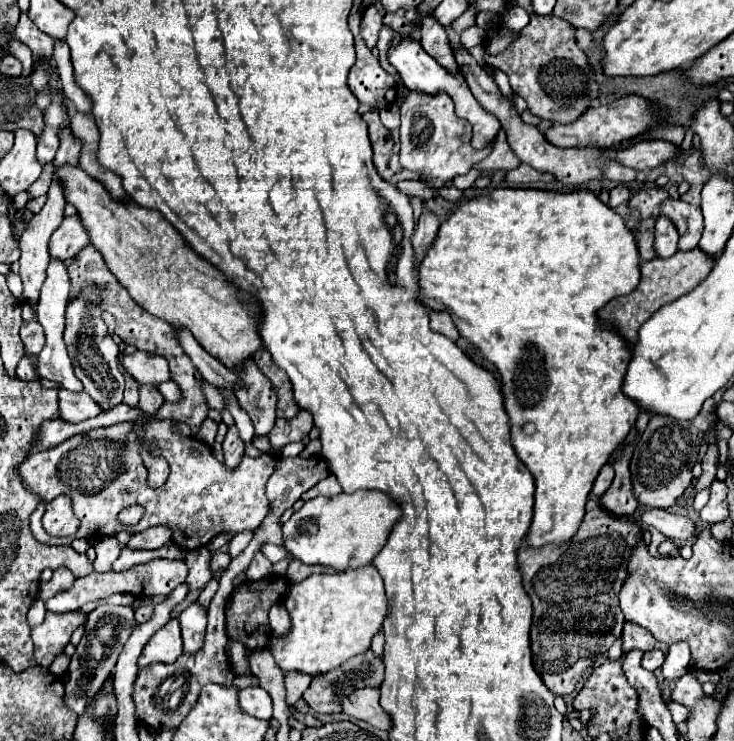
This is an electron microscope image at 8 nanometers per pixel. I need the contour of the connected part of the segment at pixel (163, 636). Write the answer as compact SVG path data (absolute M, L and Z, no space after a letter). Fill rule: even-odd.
M170 619L144 645L140 659L138 659L138 667L144 669L144 667L150 667L154 663L174 663L180 655L182 655L180 625L178 625L178 619Z

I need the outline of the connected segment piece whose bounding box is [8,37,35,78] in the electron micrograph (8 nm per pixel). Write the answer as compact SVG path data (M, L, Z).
M14 37L10 40L8 52L21 61L23 66L22 77L27 78L31 74L35 63L30 49Z

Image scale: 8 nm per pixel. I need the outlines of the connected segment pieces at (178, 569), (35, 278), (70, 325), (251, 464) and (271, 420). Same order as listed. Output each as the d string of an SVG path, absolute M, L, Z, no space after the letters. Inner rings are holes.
M154 559L154 561L148 561L144 565L136 565L132 569L126 569L126 571L108 571L108 573L90 573L86 577L80 577L74 581L72 589L70 591L64 591L64 593L58 593L54 595L52 599L46 601L46 611L52 611L52 613L66 613L66 611L76 611L80 605L84 603L90 603L90 601L96 601L96 599L104 599L104 597L110 597L114 593L128 593L136 599L140 597L154 597L154 595L170 595L178 585L184 583L188 575L188 567L184 563L184 559Z
M54 177L54 183L50 185L50 191L48 191L48 203L44 205L44 209L32 217L30 225L26 227L26 231L22 233L20 237L20 277L22 277L22 283L24 283L24 291L22 291L22 297L24 301L28 301L32 305L32 309L36 309L38 305L38 297L40 297L40 287L46 279L46 267L50 263L50 255L48 255L48 249L46 249L46 241L50 239L50 233L54 233L54 229L58 229L58 225L62 223L64 219L64 205L66 205L66 199L64 199L64 191L62 191L62 185L58 183L58 179Z
M86 289L82 291L82 297L68 303L66 309L66 329L64 329L64 341L68 347L68 355L72 359L72 367L76 377L84 383L84 391L102 407L102 411L110 411L116 405L122 403L124 393L124 375L118 369L116 355L118 345L108 339L108 327L102 321L100 301L98 293L102 289Z
M148 421L144 425L144 445L158 445L162 457L170 463L168 481L152 489L146 483L146 467L140 457L140 441L134 423L116 423L112 427L94 429L84 435L74 435L54 449L44 449L30 455L22 463L24 485L42 497L42 503L30 517L30 529L40 543L46 545L70 545L74 539L100 539L120 531L144 531L154 525L168 525L172 529L172 543L184 549L198 549L208 545L220 533L240 533L244 529L256 529L266 517L270 503L264 493L264 485L274 473L274 457L244 455L240 465L230 471L220 463L208 445L202 447L194 437L182 437L172 431L174 421ZM58 495L72 499L72 511L80 519L78 533L70 537L52 537L42 527L44 505ZM130 505L144 507L144 515L136 525L122 525L118 513Z
M246 361L246 369L238 373L238 377L246 381L246 389L236 389L240 407L250 415L256 435L268 435L276 423L276 403L278 403L270 379L258 369L254 361Z

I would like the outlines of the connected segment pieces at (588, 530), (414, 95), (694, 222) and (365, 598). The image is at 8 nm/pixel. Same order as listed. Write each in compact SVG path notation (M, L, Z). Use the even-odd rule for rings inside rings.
M598 497L590 499L586 505L586 517L580 523L578 533L572 541L562 547L542 547L530 549L520 547L518 555L518 569L522 573L522 585L526 583L526 593L532 599L534 615L530 627L530 649L532 649L532 663L538 675L542 677L544 685L554 695L570 695L582 675L592 667L594 661L600 661L608 647L622 637L624 619L616 615L618 607L618 589L622 589L622 581L626 579L626 561L630 557L632 547L636 545L636 535L640 527L628 519L614 519L598 505Z
M406 89L400 93L400 165L410 171L422 173L422 181L428 187L444 187L446 181L452 181L458 173L468 173L474 163L482 161L490 155L494 141L482 151L470 147L470 123L462 121L454 113L454 101L446 93L420 93Z
M668 199L662 203L662 213L676 225L680 241L678 251L692 251L702 237L702 211L680 199Z
M364 565L336 575L312 575L302 583L290 583L282 599L292 627L284 635L272 633L266 649L274 655L284 673L298 671L310 677L336 669L350 657L370 647L374 633L382 629L388 613L384 583L374 565Z

